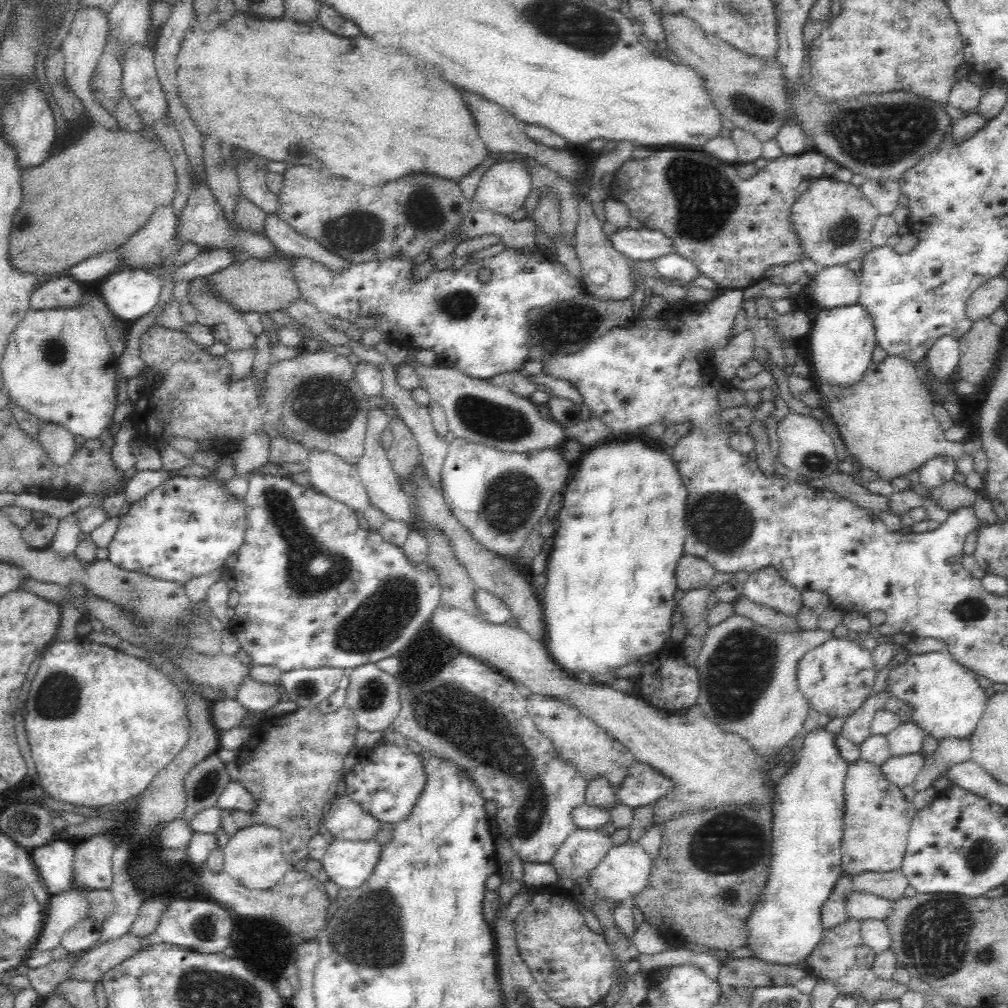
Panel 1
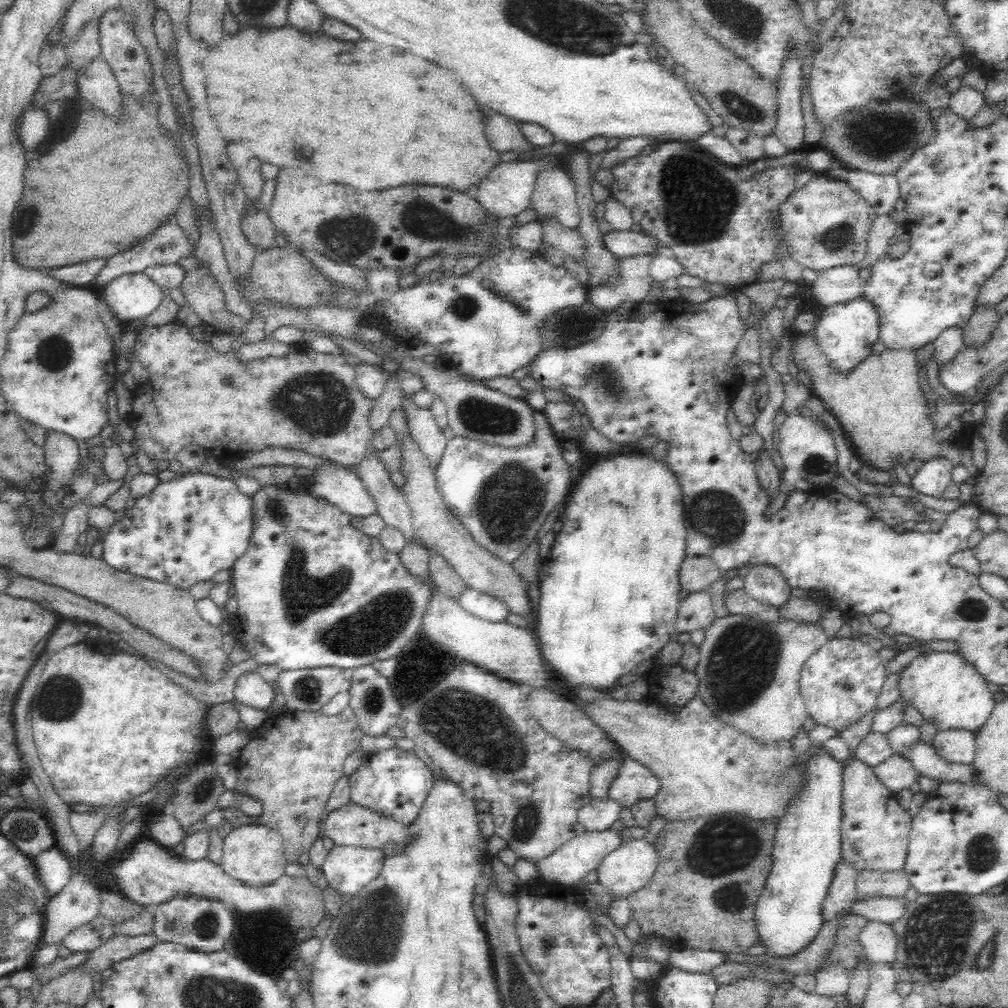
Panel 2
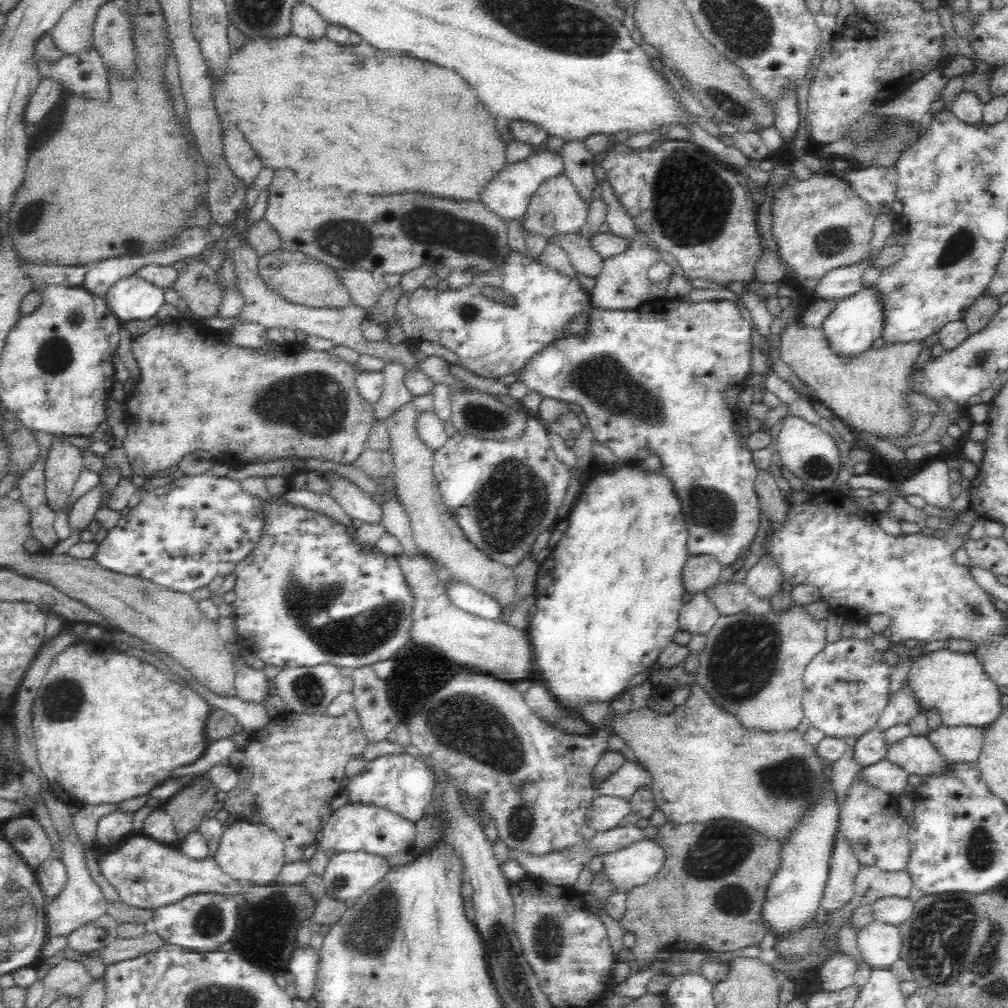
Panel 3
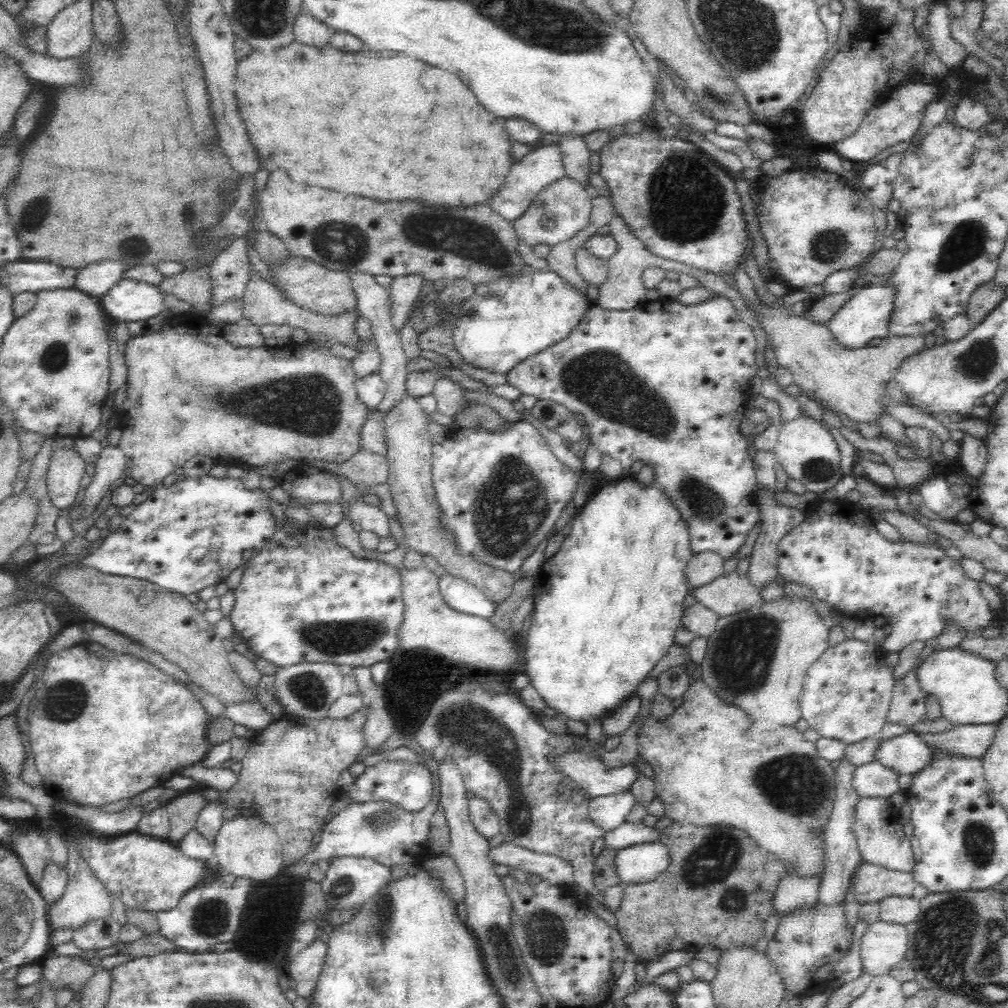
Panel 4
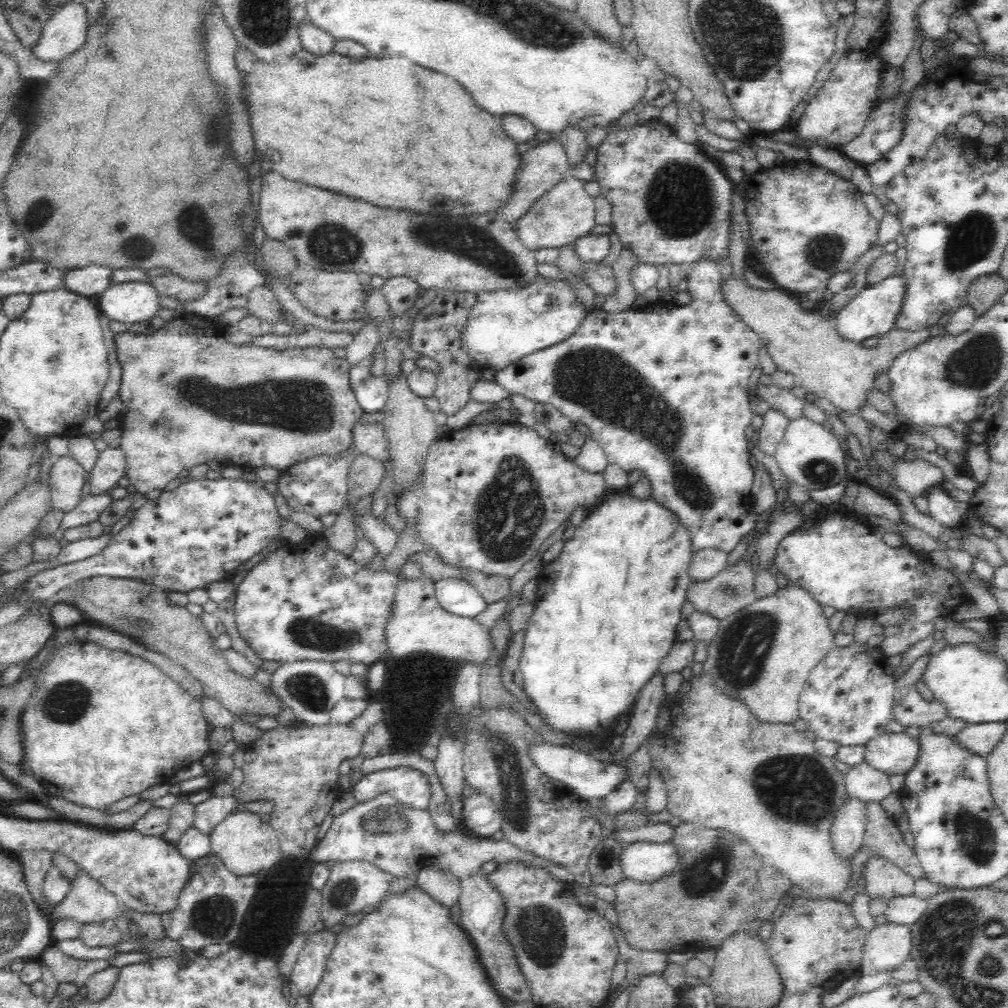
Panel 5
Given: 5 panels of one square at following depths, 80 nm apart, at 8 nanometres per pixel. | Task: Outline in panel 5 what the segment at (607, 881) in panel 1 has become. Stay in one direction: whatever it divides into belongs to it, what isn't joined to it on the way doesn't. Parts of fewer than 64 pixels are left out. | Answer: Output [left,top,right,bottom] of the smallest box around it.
[621,840,679,884]

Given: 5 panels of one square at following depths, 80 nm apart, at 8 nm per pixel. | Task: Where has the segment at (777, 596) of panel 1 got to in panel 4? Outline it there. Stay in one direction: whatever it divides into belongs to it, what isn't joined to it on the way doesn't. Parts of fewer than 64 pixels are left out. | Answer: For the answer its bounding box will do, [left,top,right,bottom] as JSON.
[747,490,807,589]

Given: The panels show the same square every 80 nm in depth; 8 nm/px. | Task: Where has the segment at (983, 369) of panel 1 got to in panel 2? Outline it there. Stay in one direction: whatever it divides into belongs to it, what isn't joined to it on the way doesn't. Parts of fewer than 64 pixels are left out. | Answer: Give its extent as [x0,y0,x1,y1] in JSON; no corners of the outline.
[963,306,1000,346]

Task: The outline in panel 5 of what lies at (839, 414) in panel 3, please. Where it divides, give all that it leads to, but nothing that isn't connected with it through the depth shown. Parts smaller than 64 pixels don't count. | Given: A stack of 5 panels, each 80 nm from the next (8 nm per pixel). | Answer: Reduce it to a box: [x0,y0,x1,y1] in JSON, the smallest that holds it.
[720,275,930,413]

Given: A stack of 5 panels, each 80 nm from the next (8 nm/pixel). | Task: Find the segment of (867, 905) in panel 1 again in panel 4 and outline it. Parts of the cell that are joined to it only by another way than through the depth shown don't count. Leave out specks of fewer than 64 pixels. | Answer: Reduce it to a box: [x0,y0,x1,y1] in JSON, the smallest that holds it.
[879,896,920,925]

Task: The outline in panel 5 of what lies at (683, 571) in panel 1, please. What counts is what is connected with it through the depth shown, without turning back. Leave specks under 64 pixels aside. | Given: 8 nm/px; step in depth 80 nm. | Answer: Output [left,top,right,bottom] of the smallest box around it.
[689,548,729,582]

